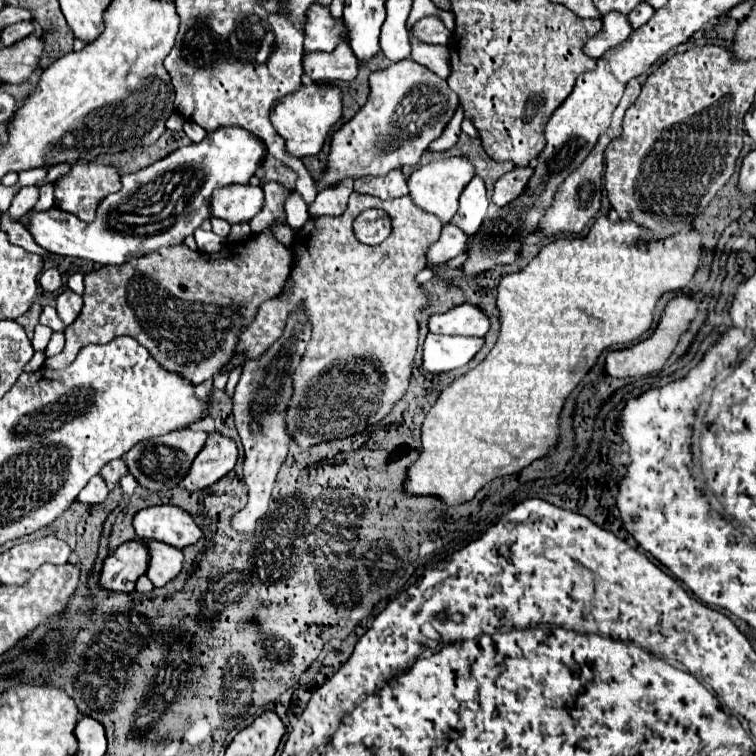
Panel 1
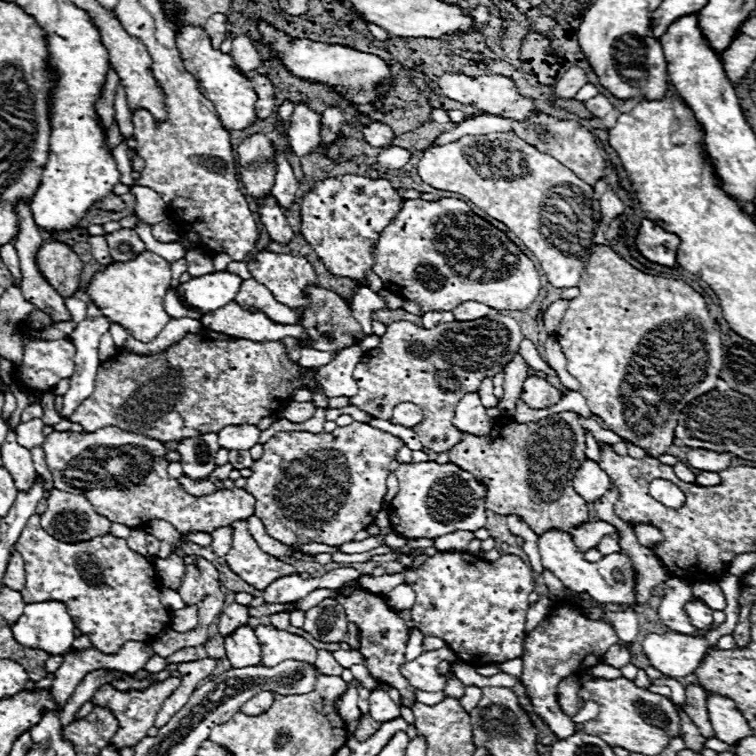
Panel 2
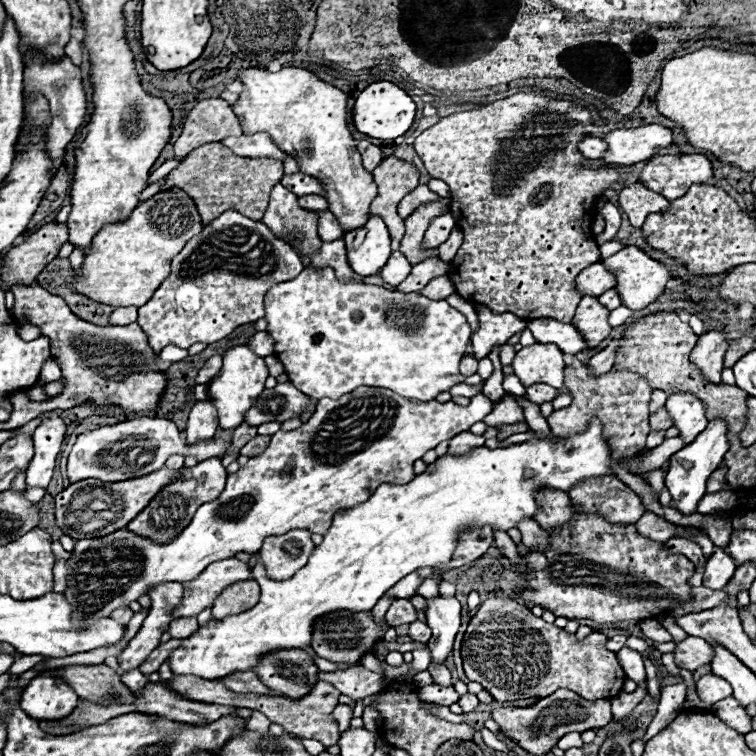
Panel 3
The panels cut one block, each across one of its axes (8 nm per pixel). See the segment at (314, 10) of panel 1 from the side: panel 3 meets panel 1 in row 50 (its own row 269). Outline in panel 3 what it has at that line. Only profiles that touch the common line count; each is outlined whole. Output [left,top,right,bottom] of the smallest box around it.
[264,268,470,402]

